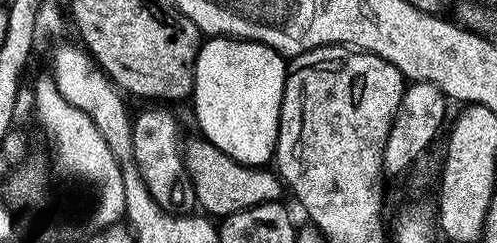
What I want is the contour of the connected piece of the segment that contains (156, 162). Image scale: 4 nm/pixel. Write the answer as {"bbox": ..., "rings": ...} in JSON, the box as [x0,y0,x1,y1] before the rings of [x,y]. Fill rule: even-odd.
{"bbox":[131,105,197,213],"rings":[[[147,105],[140,115],[134,116],[131,124],[133,133],[133,157],[145,185],[152,197],[159,202],[159,206],[165,211],[172,213],[191,213],[196,210],[197,204],[194,195],[194,186],[191,183],[190,175],[184,163],[185,147],[180,141],[179,144],[179,123],[171,111],[166,111],[163,105]]]}

